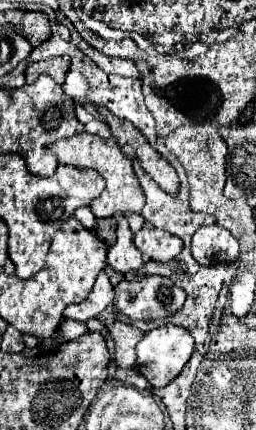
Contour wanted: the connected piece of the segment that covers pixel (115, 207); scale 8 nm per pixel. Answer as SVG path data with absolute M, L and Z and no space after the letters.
M77 133L75 137L69 139L61 139L57 143L53 143L51 153L57 155L61 165L73 165L73 167L83 167L83 169L95 169L105 181L107 187L103 191L103 195L99 199L95 199L91 203L91 211L97 219L105 219L105 217L115 217L119 213L139 213L145 205L145 193L137 181L137 175L133 171L131 159L121 151L119 145L111 143L111 141L103 141L97 135L91 133Z

